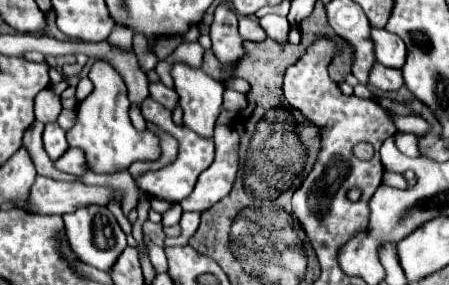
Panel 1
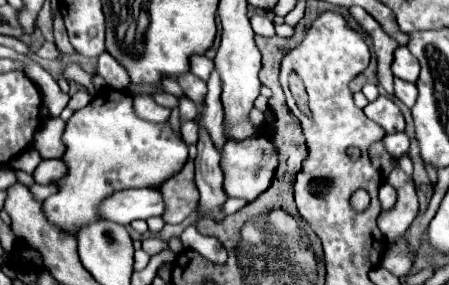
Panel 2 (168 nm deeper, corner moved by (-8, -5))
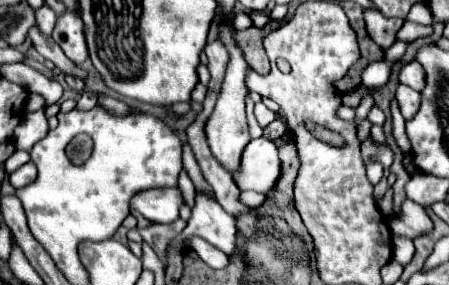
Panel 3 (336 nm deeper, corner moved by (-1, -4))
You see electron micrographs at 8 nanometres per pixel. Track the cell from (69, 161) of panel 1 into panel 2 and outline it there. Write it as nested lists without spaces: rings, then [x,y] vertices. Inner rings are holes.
[[[58,158],[56,160],[42,160],[36,166],[36,170],[32,172],[32,178],[36,184],[52,184],[58,178],[62,178],[64,172],[66,172],[66,166]]]

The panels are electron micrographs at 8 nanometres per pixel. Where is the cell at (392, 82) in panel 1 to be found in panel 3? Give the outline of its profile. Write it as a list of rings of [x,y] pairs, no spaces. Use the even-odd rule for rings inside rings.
[[[397,85],[397,93],[395,93],[397,101],[399,101],[399,107],[401,107],[401,113],[405,119],[411,119],[415,113],[417,113],[417,107],[421,103],[421,93],[413,91],[411,87],[405,87],[405,85]]]

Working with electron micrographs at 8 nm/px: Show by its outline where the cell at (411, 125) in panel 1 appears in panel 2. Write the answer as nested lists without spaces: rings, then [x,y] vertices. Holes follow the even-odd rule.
[[[380,96],[378,100],[370,102],[366,108],[364,108],[364,114],[374,120],[376,124],[380,124],[386,134],[392,134],[392,132],[404,132],[404,118],[400,114],[400,108],[396,106],[396,102],[388,96]]]

